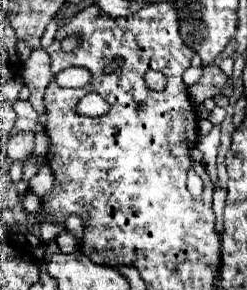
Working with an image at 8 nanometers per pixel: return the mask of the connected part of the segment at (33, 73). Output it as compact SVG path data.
M36 48L32 52L32 56L24 62L24 68L22 68L24 82L30 88L28 102L34 106L34 110L38 114L44 114L42 94L44 94L44 88L48 86L48 82L54 78L50 72L50 56L46 52L48 50L44 50L44 48Z

